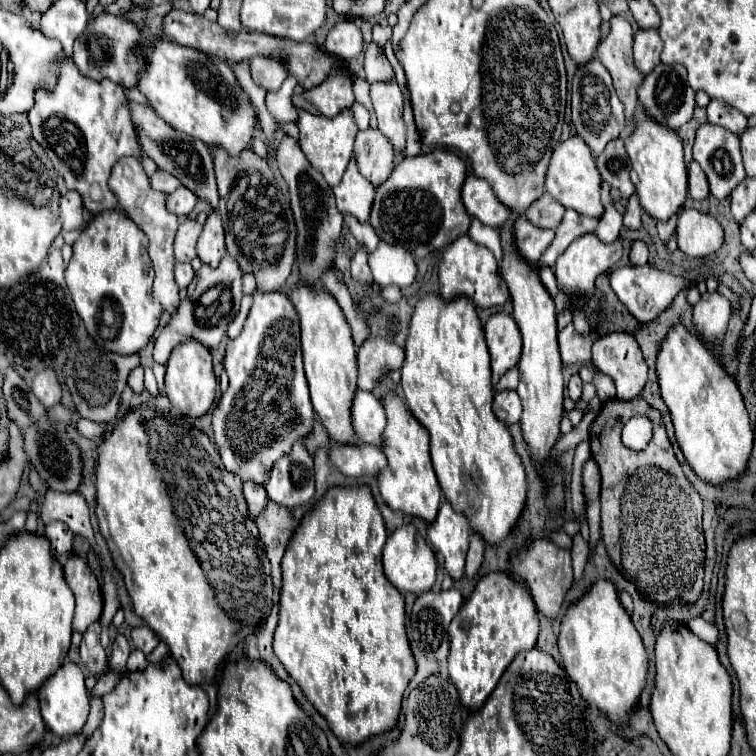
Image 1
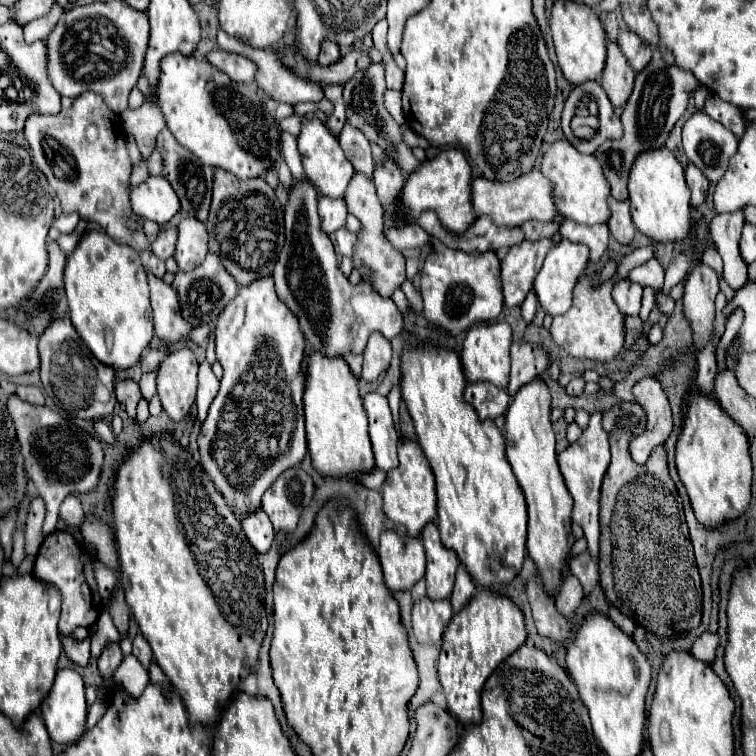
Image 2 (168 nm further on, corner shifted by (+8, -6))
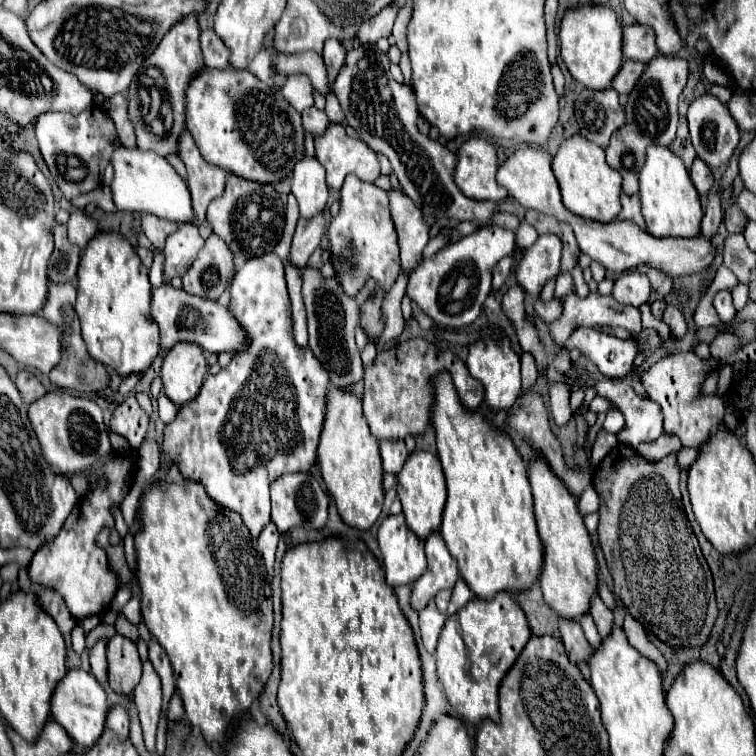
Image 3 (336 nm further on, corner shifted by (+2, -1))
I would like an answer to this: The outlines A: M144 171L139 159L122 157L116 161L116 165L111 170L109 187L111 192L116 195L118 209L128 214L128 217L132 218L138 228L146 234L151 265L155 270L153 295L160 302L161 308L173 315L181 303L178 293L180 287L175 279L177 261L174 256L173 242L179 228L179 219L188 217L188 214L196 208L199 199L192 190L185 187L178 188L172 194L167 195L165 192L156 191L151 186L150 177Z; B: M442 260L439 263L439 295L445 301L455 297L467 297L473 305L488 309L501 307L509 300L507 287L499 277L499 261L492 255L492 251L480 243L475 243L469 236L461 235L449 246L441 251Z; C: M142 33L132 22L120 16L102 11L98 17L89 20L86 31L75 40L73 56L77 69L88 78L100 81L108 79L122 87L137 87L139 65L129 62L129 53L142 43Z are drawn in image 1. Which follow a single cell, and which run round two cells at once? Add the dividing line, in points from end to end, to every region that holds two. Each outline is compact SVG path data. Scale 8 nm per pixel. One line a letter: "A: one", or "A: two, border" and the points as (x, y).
A: two, border (167, 195), (166, 206), (179, 218)
B: one
C: one

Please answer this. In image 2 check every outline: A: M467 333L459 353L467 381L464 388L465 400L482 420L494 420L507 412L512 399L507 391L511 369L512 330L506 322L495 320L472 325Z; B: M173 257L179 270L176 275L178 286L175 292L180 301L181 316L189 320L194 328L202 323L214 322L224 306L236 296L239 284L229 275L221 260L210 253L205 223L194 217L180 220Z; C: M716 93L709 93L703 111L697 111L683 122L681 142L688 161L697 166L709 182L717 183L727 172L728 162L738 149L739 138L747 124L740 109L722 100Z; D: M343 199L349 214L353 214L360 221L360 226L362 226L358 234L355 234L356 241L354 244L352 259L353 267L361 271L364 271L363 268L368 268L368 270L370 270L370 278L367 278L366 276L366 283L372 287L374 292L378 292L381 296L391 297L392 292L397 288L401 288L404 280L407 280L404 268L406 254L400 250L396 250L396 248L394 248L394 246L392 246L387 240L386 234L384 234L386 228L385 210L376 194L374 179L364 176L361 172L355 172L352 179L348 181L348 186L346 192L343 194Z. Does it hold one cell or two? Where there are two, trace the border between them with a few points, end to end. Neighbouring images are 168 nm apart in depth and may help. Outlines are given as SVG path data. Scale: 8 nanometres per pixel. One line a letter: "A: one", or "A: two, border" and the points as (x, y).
A: two, border (467, 382), (490, 381), (506, 390)
B: two, border (208, 250), (198, 266), (191, 270), (179, 272)
C: two, border (703, 110), (707, 115), (722, 123), (738, 139)
D: one

